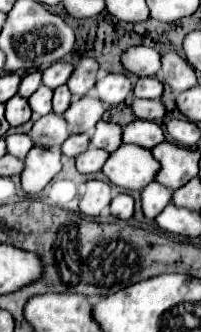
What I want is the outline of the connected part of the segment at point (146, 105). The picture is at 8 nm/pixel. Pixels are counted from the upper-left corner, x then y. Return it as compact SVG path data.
M135 99L133 101L133 113L139 119L151 119L151 121L159 121L165 117L167 109L163 105L161 99Z

